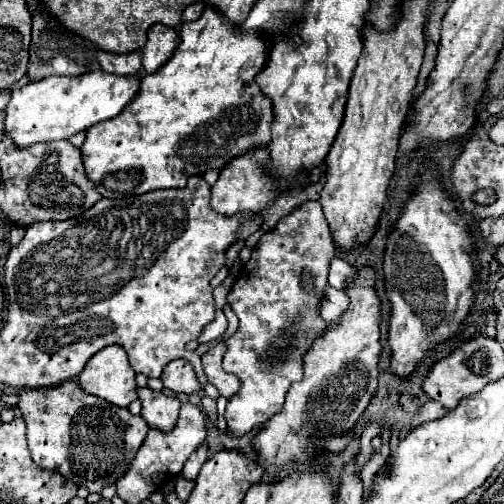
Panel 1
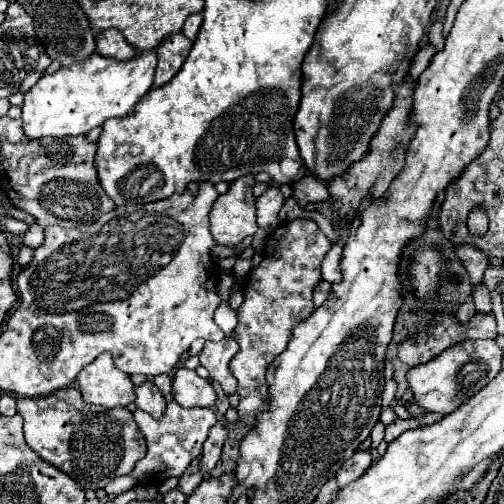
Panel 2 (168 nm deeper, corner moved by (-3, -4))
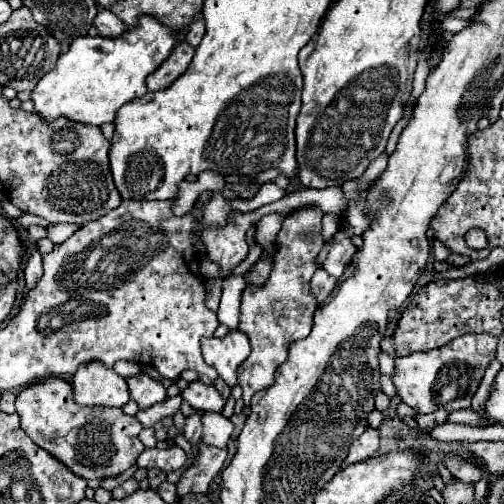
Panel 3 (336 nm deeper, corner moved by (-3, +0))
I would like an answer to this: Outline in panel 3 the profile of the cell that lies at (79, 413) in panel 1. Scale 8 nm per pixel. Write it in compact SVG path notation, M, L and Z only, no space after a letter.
M56 376L24 388L16 398L16 412L20 414L22 430L34 444L86 480L122 474L136 464L138 454L144 450L138 440L142 424L134 416L124 414L120 408L82 408L74 404L70 384Z

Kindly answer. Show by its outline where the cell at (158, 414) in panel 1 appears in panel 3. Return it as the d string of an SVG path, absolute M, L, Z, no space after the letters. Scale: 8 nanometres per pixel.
M146 372L130 376L126 378L126 382L130 388L130 398L140 406L140 410L166 400L166 388L160 382L156 382L152 376L148 376Z

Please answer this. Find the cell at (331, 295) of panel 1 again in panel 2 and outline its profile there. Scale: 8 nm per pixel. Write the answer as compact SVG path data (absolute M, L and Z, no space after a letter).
M320 280L318 286L314 288L314 306L316 306L316 308L322 306L322 304L328 300L330 294L332 294L332 284L326 282L326 280Z

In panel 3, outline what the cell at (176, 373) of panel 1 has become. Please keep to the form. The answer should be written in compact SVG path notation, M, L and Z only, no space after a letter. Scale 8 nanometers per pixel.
M194 382L186 390L182 390L182 398L196 410L202 412L222 412L226 400L216 392L214 386L204 382Z

